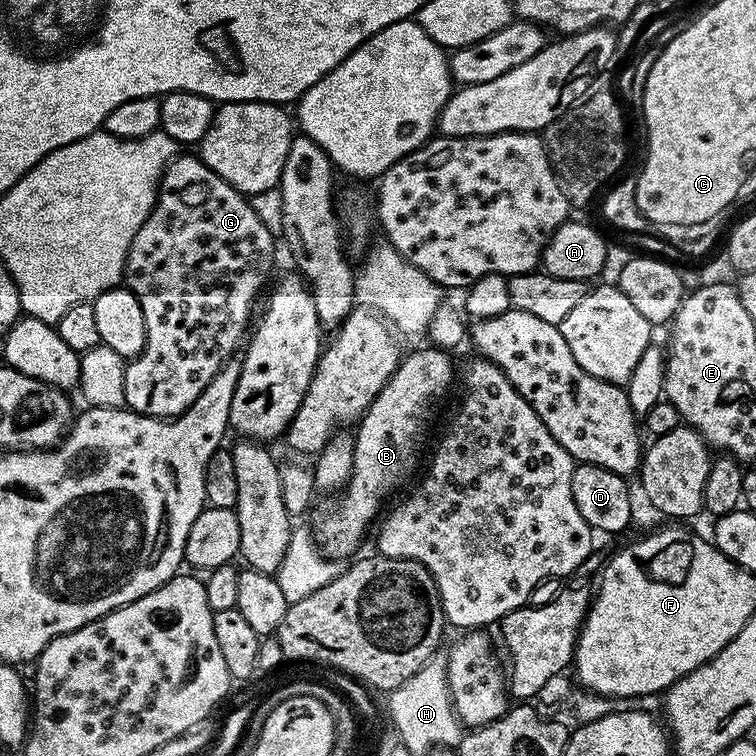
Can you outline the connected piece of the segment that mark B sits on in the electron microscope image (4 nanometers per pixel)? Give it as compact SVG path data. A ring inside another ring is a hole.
M427 346L410 355L408 353L401 359L399 367L388 379L386 386L376 396L367 412L360 417L356 436L352 446L352 472L343 489L344 505L336 508L320 524L319 549L325 557L340 557L340 554L352 552L360 544L364 531L372 524L384 498L393 492L394 488L411 472L418 443L421 442L426 426L430 420L430 412L438 400L447 392L454 378L454 364L445 349Z

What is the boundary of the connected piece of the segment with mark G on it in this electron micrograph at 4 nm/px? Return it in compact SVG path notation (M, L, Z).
M177 155L176 159L168 165L164 176L160 180L160 193L156 195L156 205L152 213L142 222L138 234L134 234L134 242L128 251L128 257L124 263L123 283L127 289L137 296L138 303L142 308L142 316L145 318L145 346L139 354L129 359L124 365L125 378L125 405L139 416L155 416L158 420L166 420L180 416L201 396L201 391L210 386L214 374L224 364L227 364L232 352L245 339L244 327L252 316L252 303L256 300L256 291L264 284L268 276L268 267L272 264L272 232L264 225L262 217L256 213L256 208L251 199L239 192L230 182L218 178L214 170L210 170L200 161L199 155Z

